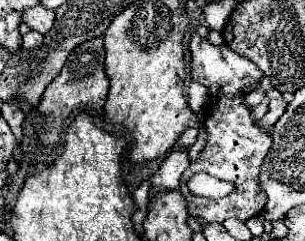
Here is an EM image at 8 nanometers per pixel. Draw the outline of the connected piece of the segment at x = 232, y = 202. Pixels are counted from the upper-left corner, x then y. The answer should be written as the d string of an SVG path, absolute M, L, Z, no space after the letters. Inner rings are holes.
M196 32L190 36L190 70L192 80L204 84L208 88L208 94L214 94L214 98L210 98L208 102L208 116L204 120L208 136L206 146L198 154L198 158L192 160L190 166L184 170L178 190L188 202L188 214L194 218L218 224L222 224L226 218L238 218L246 222L248 218L258 216L266 206L266 192L260 188L260 168L272 146L272 130L260 128L258 122L252 118L252 108L246 104L246 94L258 86L260 78L264 78L264 72L226 44L212 46ZM196 172L206 172L218 180L230 180L236 184L236 190L220 200L198 198L190 194L186 186L188 176Z

